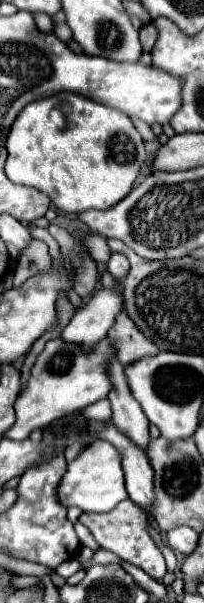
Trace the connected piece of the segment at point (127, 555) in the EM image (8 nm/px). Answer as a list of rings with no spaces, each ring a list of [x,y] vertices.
[[[126,499],[116,509],[112,509],[110,513],[82,513],[80,521],[90,529],[90,533],[94,535],[94,539],[98,541],[98,545],[102,549],[116,553],[120,559],[134,563],[140,569],[144,569],[152,579],[162,581],[162,577],[166,575],[164,555],[148,531],[148,527],[150,527],[148,515],[138,505],[134,505],[134,501]]]

